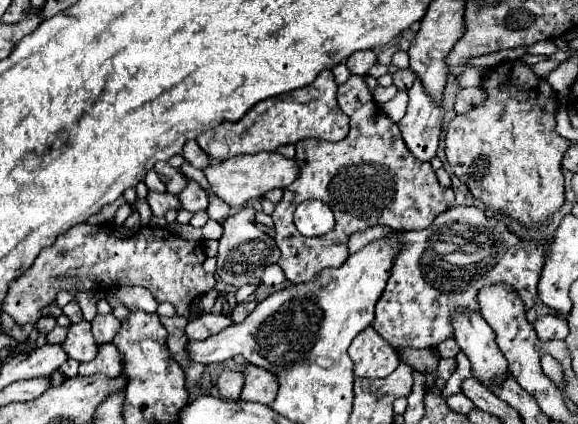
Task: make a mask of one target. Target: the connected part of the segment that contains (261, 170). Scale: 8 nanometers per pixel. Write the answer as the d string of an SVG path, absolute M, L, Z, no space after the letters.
M259 152L259 154L235 156L221 162L211 162L207 168L203 168L203 174L207 176L209 188L215 196L219 196L231 208L243 208L249 200L263 196L271 188L287 188L297 178L297 164L295 160L287 160L277 152L271 154Z

